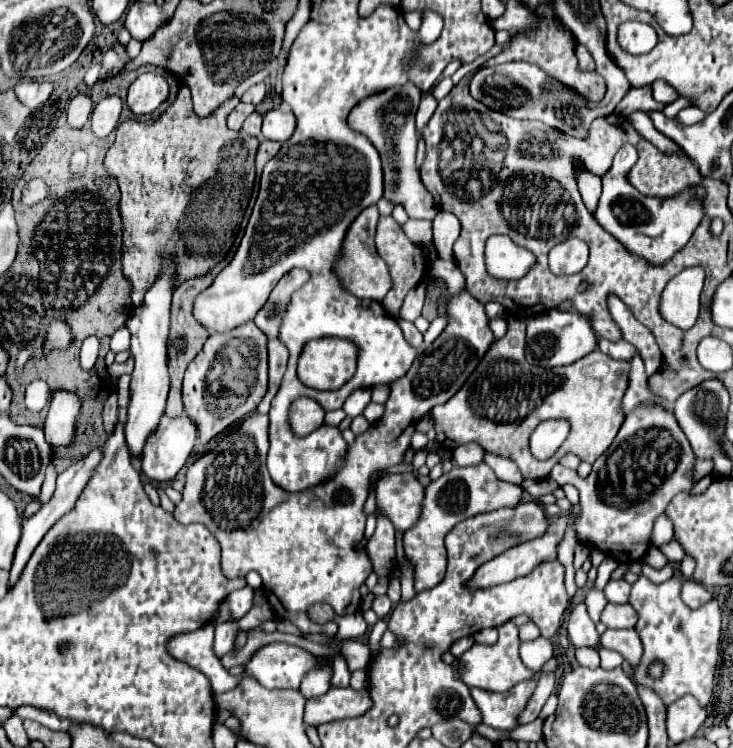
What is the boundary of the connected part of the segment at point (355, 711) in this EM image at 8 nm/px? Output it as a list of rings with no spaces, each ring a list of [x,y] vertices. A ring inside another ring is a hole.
[[[331,687],[325,695],[313,697],[305,705],[305,723],[307,725],[321,725],[335,719],[347,719],[347,717],[359,717],[371,707],[369,693],[365,689],[357,691],[351,687],[339,689]]]

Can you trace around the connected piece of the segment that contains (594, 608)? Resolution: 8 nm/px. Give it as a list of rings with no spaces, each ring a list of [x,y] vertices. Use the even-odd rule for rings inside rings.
[[[595,587],[589,591],[589,595],[587,595],[587,599],[585,599],[585,605],[587,605],[587,609],[589,609],[589,617],[591,617],[595,623],[599,623],[601,611],[605,609],[607,603],[609,603],[609,601],[605,599],[603,591],[599,591],[599,589],[595,589]]]

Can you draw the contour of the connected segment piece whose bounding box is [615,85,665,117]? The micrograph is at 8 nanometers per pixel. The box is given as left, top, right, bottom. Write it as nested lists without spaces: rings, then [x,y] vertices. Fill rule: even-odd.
[[[639,87],[639,89],[631,89],[625,99],[621,99],[621,103],[617,105],[617,115],[621,117],[629,117],[633,111],[663,111],[665,103],[659,103],[653,99],[651,95],[651,87]]]

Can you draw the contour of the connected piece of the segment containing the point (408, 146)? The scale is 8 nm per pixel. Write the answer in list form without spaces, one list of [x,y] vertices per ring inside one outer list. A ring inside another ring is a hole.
[[[411,81],[403,87],[393,87],[381,95],[373,95],[367,101],[361,101],[357,109],[349,115],[349,125],[367,135],[369,141],[381,151],[383,171],[385,171],[385,199],[393,203],[403,203],[411,219],[433,219],[437,205],[433,195],[425,191],[419,171],[415,167],[415,149],[417,149],[417,131],[415,131],[415,113],[421,101],[421,91]]]

